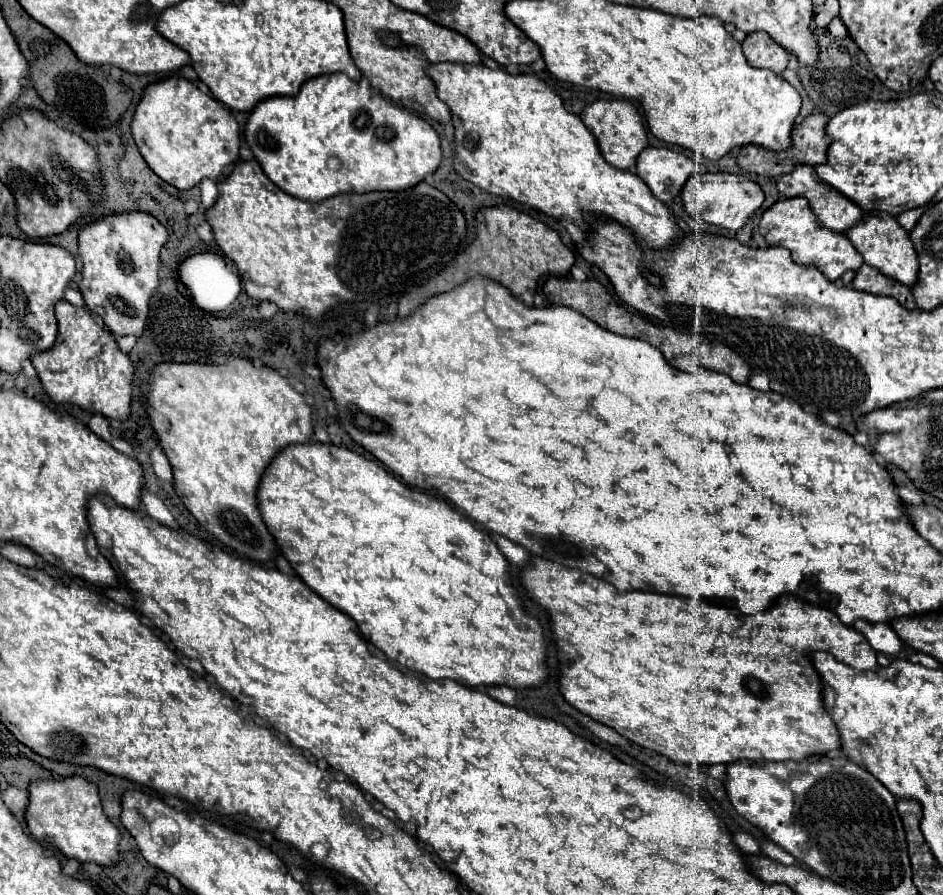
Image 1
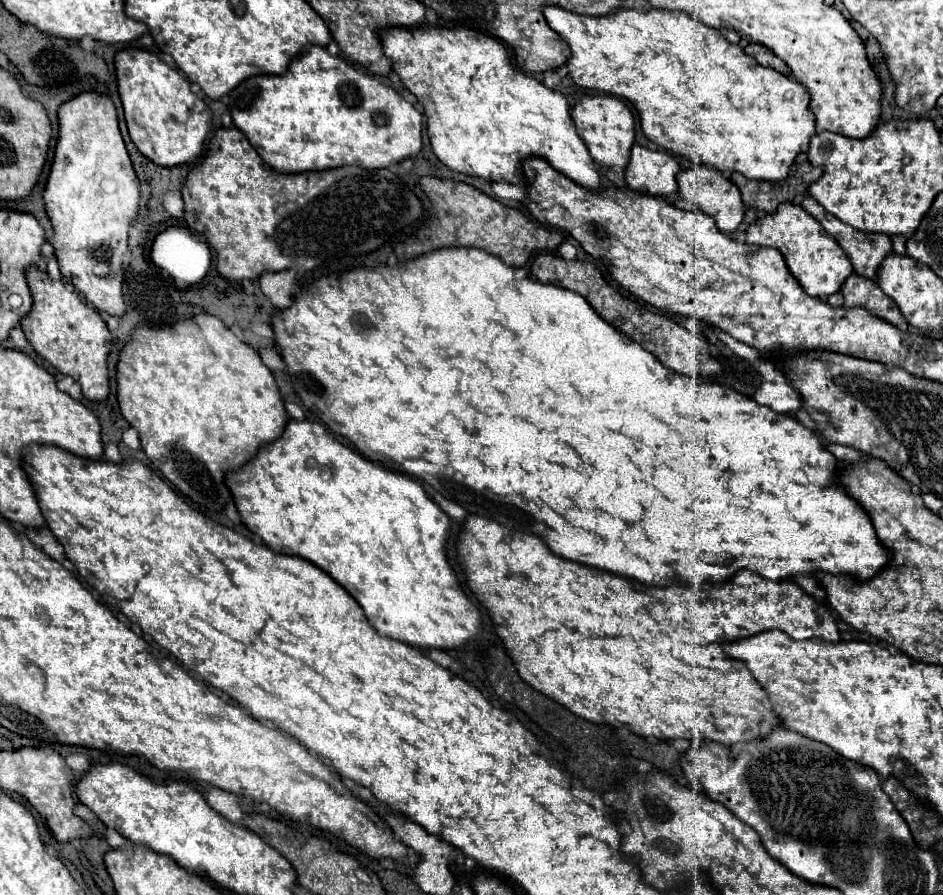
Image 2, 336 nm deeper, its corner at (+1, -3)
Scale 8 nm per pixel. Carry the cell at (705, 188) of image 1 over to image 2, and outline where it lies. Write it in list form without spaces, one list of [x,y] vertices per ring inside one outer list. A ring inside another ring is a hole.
[[[706,165],[682,170],[676,175],[678,181],[678,209],[690,209],[690,211],[702,211],[710,215],[720,231],[734,231],[744,219],[744,203],[740,199],[740,191],[736,185],[732,185],[728,179],[724,179],[716,169],[710,169]]]

